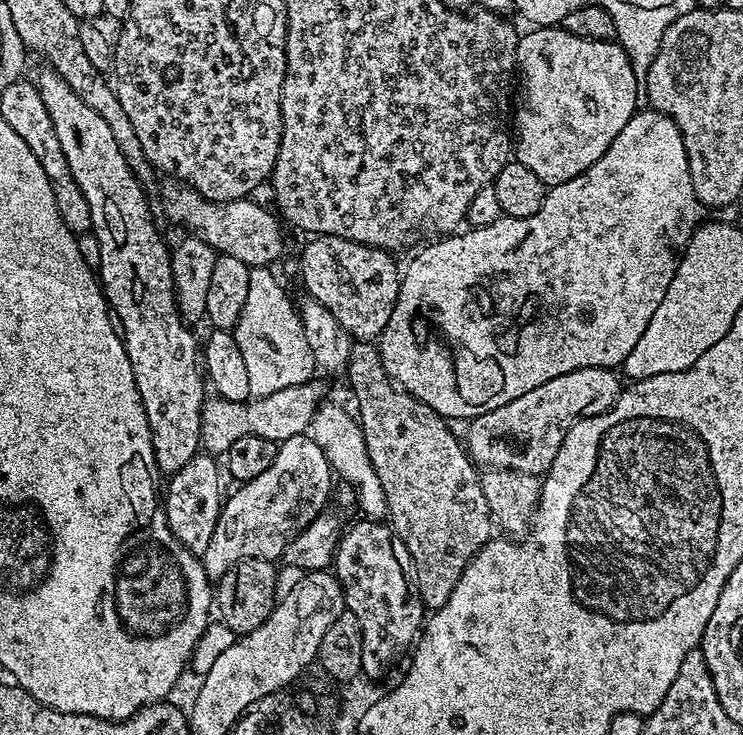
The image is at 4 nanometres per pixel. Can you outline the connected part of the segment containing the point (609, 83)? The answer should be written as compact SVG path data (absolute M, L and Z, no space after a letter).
M536 26L519 37L516 41L516 72L518 83L514 88L514 160L532 170L534 174L545 184L551 186L561 184L570 178L580 176L590 165L598 162L602 154L614 142L614 138L630 122L630 118L638 111L636 104L636 88L638 92L638 73L632 69L632 60L626 54L626 50L611 40L591 40L590 38L578 38L559 26Z

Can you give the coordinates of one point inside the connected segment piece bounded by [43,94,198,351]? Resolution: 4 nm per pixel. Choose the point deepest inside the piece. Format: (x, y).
(134, 271)

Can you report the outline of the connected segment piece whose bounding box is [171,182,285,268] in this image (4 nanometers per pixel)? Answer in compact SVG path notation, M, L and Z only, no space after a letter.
M176 182L171 186L173 222L188 228L184 230L191 235L205 240L217 254L238 258L238 262L249 268L267 268L273 263L271 260L283 254L285 229L275 211L267 212L262 205L255 204L252 198L214 202L195 192L188 184Z

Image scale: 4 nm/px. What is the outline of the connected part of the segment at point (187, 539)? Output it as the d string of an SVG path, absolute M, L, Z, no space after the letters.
M209 453L195 454L187 464L169 477L168 492L162 502L164 516L171 532L178 538L180 544L186 546L198 558L203 557L210 544L210 536L217 524L222 503L220 474L215 460L217 459Z

